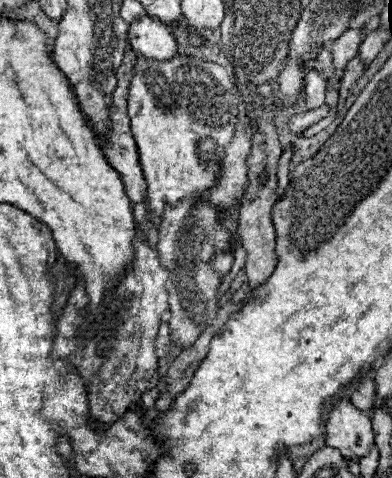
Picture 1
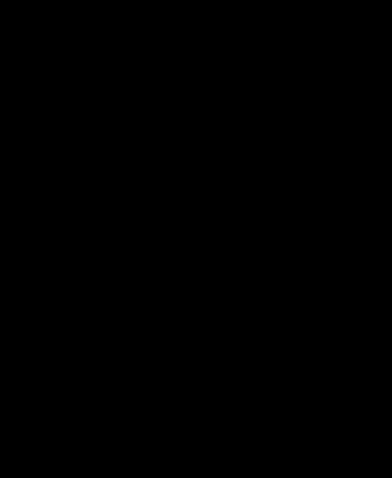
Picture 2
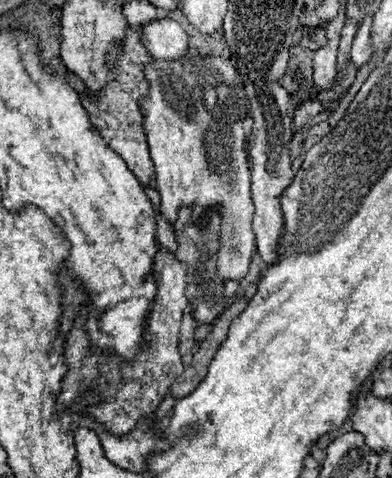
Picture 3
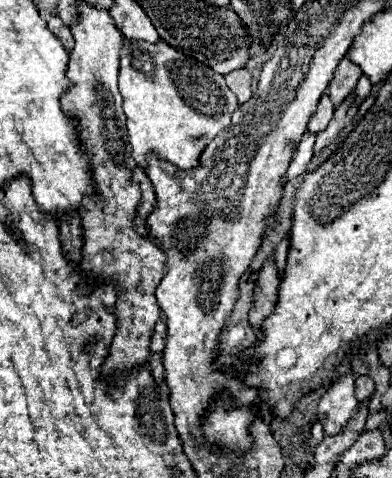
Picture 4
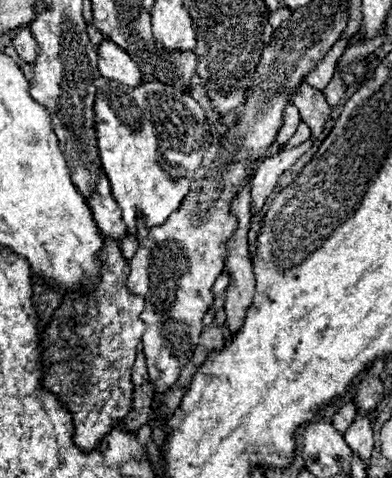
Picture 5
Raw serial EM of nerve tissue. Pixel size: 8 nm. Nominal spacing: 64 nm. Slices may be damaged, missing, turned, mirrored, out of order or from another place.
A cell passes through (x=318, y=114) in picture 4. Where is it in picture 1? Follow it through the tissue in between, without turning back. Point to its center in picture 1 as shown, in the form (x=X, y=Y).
(x=316, y=84)

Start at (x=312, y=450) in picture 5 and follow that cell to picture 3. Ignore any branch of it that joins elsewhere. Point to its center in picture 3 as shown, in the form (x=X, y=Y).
(x=375, y=419)

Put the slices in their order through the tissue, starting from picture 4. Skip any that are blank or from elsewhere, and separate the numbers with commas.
4, 5, 1, 3

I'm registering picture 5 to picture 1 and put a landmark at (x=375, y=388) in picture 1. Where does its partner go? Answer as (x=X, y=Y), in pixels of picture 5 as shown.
(x=355, y=413)

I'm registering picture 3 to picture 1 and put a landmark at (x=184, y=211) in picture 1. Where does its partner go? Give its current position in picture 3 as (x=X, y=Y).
(x=197, y=203)

